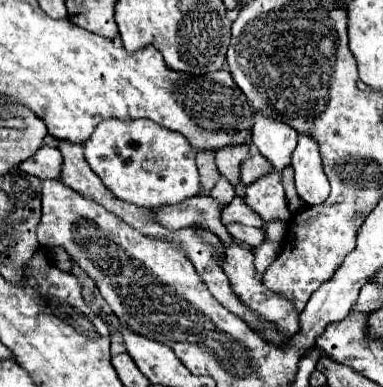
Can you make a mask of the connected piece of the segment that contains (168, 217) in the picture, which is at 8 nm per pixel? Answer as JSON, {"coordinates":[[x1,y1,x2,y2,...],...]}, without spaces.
{"coordinates":[[196,195,182,203,162,205,158,209,154,209,154,221,170,231,176,231,182,227,192,227,192,225,200,223,200,225,206,225,208,231,218,235,224,245,232,245,236,239,220,223,220,213,222,213,222,207,210,195,208,197]]}

